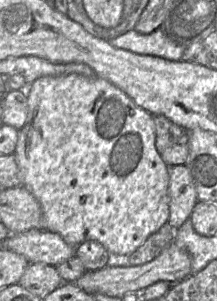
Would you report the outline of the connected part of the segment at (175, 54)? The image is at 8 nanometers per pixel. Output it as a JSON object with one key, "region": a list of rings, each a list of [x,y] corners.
{"region":[[[161,28],[146,35],[132,30],[109,42],[118,49],[169,61],[180,61],[186,48],[169,39]]]}

